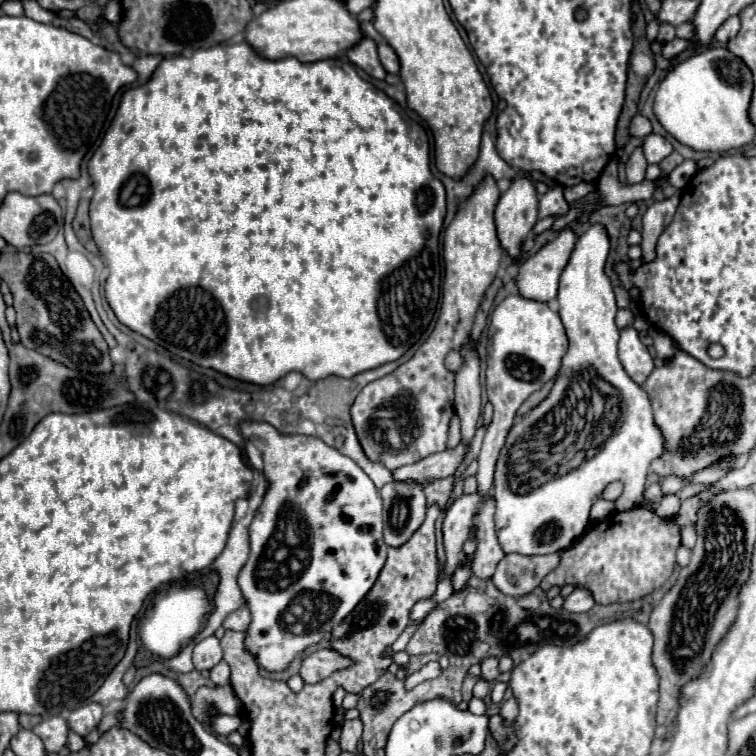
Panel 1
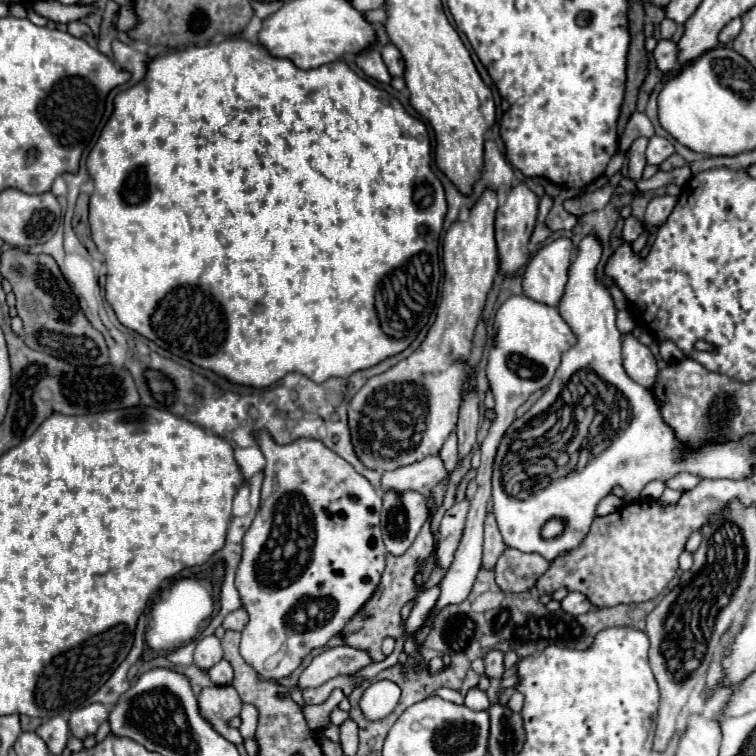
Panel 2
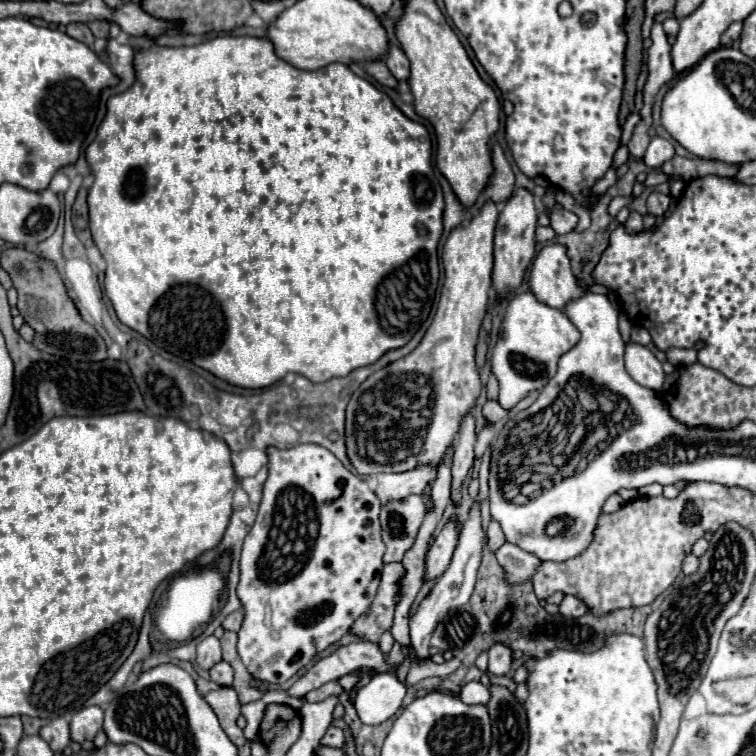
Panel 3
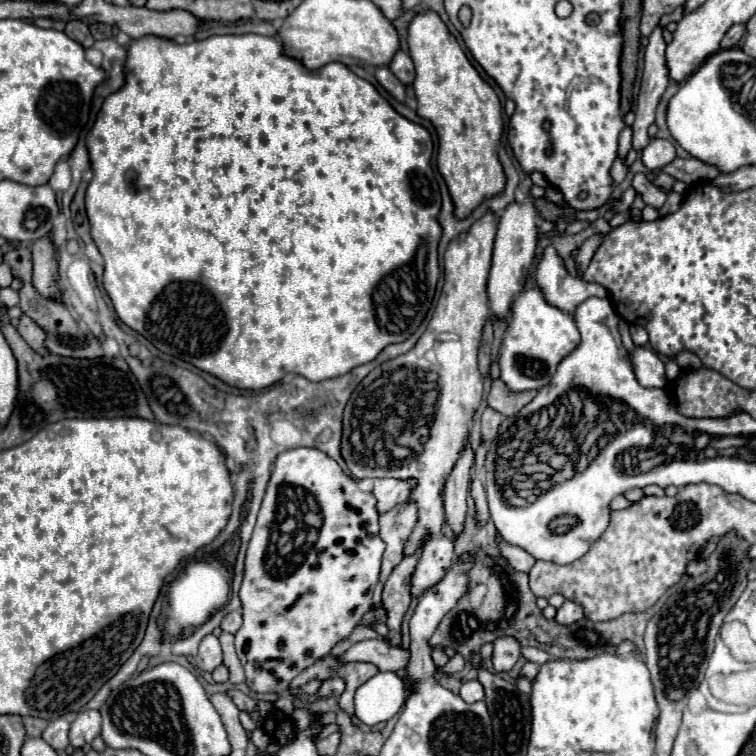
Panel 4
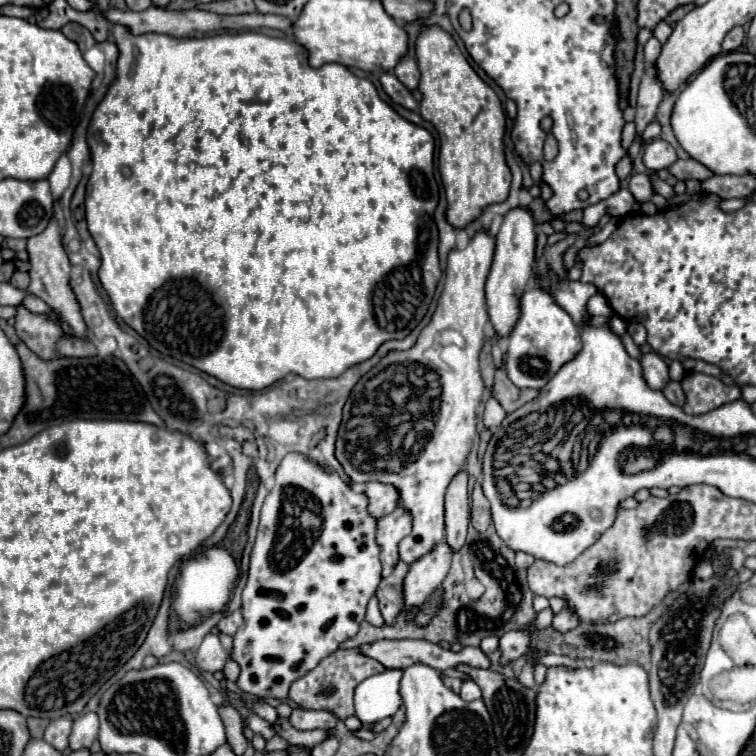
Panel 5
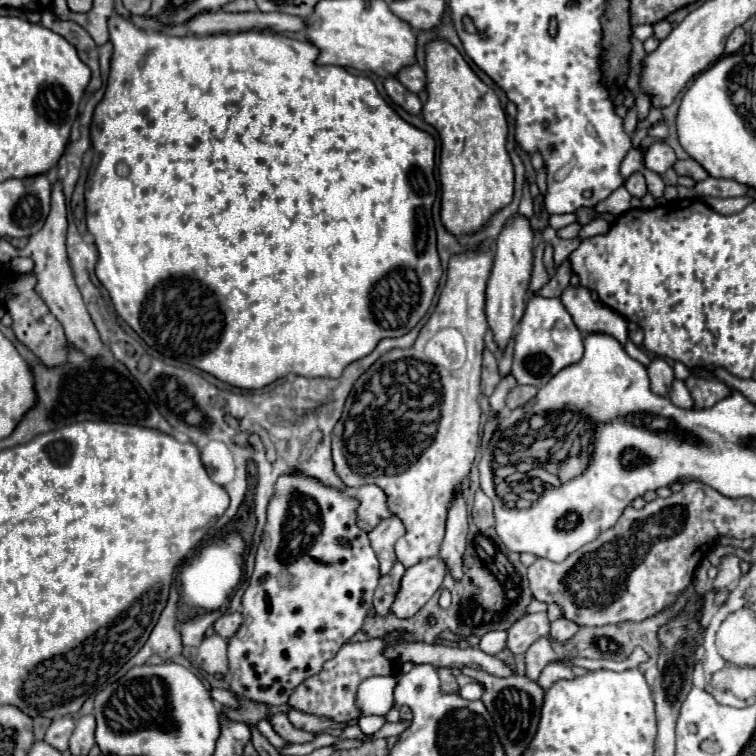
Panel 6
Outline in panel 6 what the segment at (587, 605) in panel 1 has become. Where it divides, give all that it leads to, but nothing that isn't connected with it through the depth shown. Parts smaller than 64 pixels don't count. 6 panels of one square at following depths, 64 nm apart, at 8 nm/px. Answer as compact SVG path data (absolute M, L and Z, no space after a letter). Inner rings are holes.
M564 618L554 620L550 626L550 638L558 644L566 644L576 632L578 632L578 626L572 624L570 620L564 620Z

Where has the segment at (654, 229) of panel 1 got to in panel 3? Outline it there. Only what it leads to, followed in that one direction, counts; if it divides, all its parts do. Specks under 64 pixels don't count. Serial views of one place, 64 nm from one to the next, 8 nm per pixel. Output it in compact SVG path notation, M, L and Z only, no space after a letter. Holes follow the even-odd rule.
M652 190L650 196L648 196L648 212L654 214L654 216L660 216L668 210L668 204L670 204L670 196L658 192L658 190Z

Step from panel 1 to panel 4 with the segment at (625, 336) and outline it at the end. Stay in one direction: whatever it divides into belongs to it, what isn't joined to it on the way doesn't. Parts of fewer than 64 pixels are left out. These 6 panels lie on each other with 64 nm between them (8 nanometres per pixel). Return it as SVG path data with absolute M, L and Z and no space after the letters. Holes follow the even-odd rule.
M634 348L632 364L636 378L640 380L642 386L646 388L664 388L668 384L666 372L664 372L664 362L648 348Z

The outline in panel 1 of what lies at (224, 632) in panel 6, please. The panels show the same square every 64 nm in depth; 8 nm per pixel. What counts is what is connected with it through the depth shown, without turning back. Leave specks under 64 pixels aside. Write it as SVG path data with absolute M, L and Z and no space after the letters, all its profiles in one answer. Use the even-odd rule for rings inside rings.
M246 606L240 608L240 610L236 610L236 612L232 612L224 620L224 628L228 628L228 630L246 630L248 624L250 624L250 612L248 612Z

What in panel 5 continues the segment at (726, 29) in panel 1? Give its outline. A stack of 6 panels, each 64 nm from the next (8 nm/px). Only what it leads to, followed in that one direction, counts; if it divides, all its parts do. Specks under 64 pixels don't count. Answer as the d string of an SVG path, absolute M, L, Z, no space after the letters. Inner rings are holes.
M734 26L734 28L726 34L726 38L724 38L724 42L722 42L722 50L724 50L724 52L732 52L732 50L740 48L742 40L744 40L744 28L742 28L742 26Z

